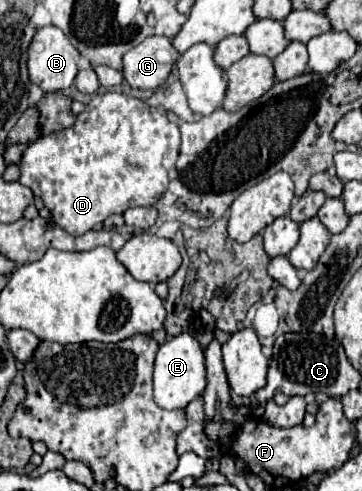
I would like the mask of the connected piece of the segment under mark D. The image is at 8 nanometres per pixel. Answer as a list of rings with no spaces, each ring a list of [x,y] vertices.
[[[118,92],[96,94],[74,126],[38,138],[30,144],[20,162],[20,184],[40,196],[50,210],[58,228],[72,236],[82,236],[94,230],[112,214],[124,214],[132,206],[152,206],[168,188],[168,174],[176,166],[180,152],[180,130],[166,118],[160,108],[154,108],[138,98]]]

